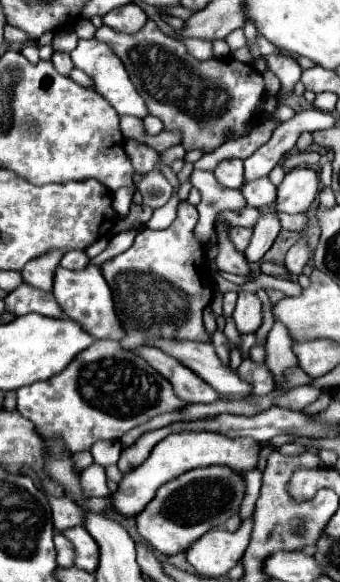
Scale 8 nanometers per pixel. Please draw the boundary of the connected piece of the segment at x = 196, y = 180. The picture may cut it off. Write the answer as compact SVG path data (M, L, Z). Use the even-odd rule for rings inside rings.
M195 169L191 173L191 185L197 187L201 191L203 201L197 205L199 211L199 223L195 227L195 237L206 247L210 247L216 243L216 234L214 230L215 217L217 213L231 209L231 211L239 211L243 209L247 203L241 197L241 191L233 191L233 189L225 189L223 185L217 183L217 179L213 177L213 173L209 171L199 171Z

